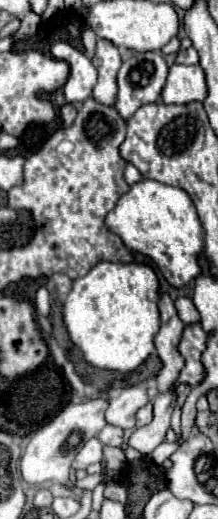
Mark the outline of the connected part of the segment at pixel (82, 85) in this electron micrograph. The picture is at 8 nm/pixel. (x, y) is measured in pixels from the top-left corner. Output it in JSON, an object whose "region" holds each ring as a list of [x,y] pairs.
{"region":[[[56,42],[50,52],[56,60],[64,60],[70,64],[70,76],[62,88],[66,100],[70,104],[82,104],[84,100],[88,100],[96,84],[96,68],[92,60],[68,42]]]}

